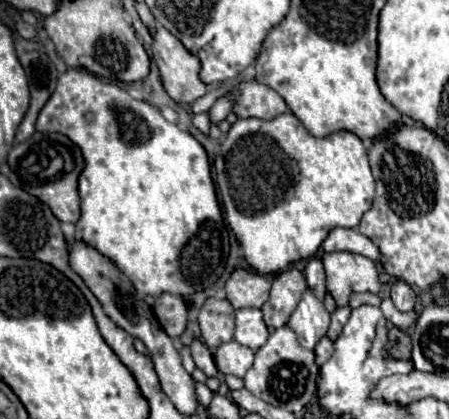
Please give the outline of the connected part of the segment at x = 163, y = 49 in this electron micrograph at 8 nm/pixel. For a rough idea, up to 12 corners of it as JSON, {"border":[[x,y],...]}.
{"border":[[163,27],[153,59],[165,91],[177,103],[201,99],[199,57]]}

